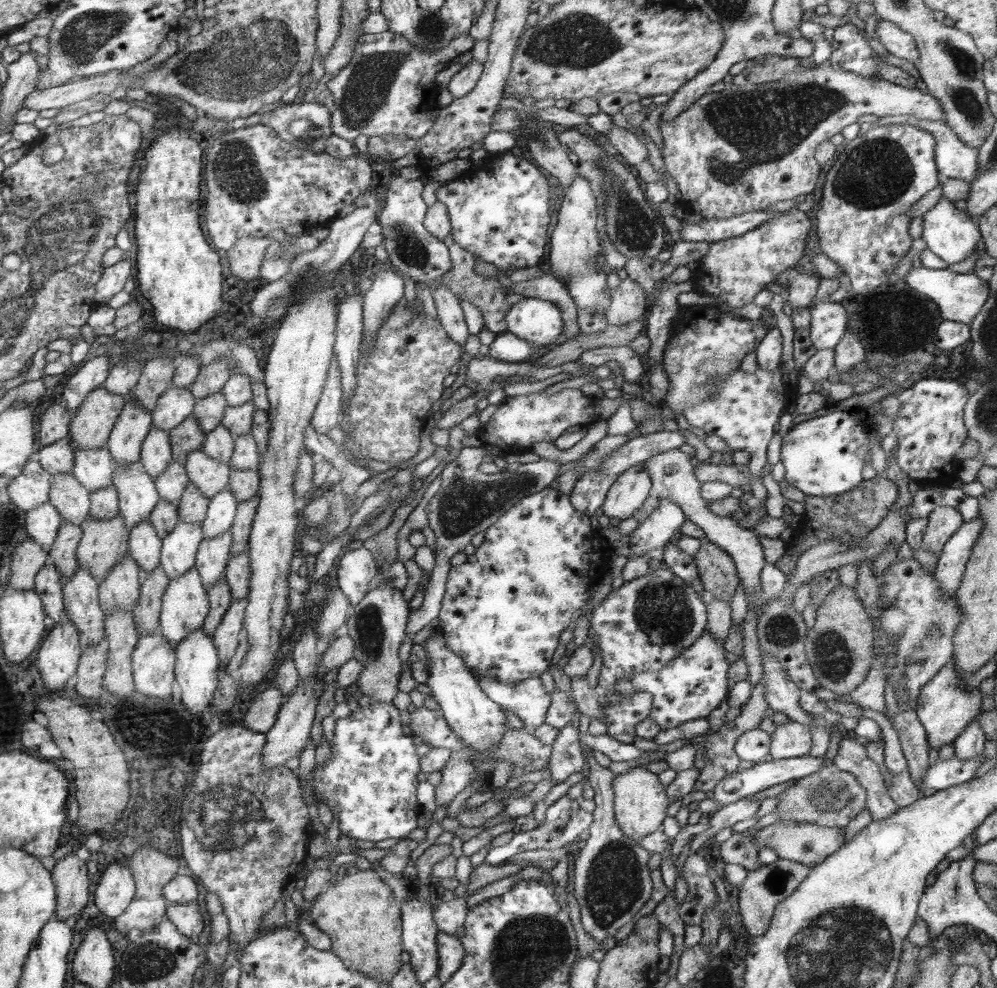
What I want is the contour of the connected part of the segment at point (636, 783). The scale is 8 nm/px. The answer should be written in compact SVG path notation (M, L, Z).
M646 765L629 769L626 774L614 776L612 790L615 794L613 802L615 821L619 824L624 836L638 842L643 836L662 829L662 821L666 818L666 810L668 810L668 806L671 802L666 792L666 787L660 783L659 776L649 772Z

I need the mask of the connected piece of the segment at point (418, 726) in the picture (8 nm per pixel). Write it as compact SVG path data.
M423 706L414 711L411 721L409 728L412 734L422 737L429 746L432 744L436 748L449 748L452 752L465 747L461 737L449 727L442 710L433 712Z

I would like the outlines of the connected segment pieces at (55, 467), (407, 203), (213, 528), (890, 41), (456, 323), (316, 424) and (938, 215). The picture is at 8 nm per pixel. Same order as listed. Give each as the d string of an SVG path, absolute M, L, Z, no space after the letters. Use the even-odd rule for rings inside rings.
M70 439L58 440L48 446L40 447L36 453L36 460L46 472L51 475L64 474L73 469L75 449Z
M399 176L392 178L384 192L377 222L382 227L382 246L388 254L389 263L407 280L414 279L417 283L429 285L444 277L445 272L451 269L452 263L449 248L444 241L430 234L423 226L428 211L428 206L422 199L424 186L420 179L406 180Z
M223 490L209 499L208 518L201 522L204 538L220 536L232 528L239 500L232 490Z
M883 18L878 22L876 34L888 53L893 54L897 60L908 60L908 62L913 63L919 61L919 50L914 37L909 32Z
M442 285L438 289L434 289L432 293L437 307L437 319L442 323L447 335L464 347L469 333L460 301L456 299L456 295L450 289L446 289Z
M337 358L332 360L328 369L328 376L320 397L320 402L316 405L311 426L314 431L328 435L332 428L340 424L343 414L341 378L337 365Z
M942 197L932 210L928 210L923 216L924 232L921 237L926 241L927 248L936 256L945 260L948 264L956 264L971 255L981 239L979 226L968 215L968 212L956 208L953 202Z

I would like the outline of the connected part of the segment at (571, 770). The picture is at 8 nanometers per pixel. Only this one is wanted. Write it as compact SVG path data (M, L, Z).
M568 723L559 729L555 741L551 744L552 754L548 769L554 785L565 782L572 774L582 772L585 762L579 741L580 733L575 724Z

